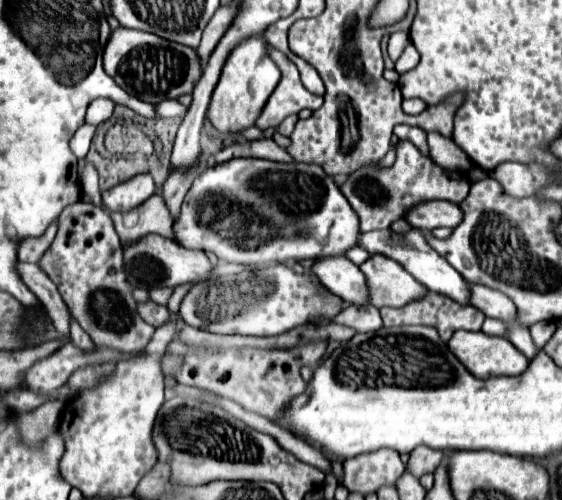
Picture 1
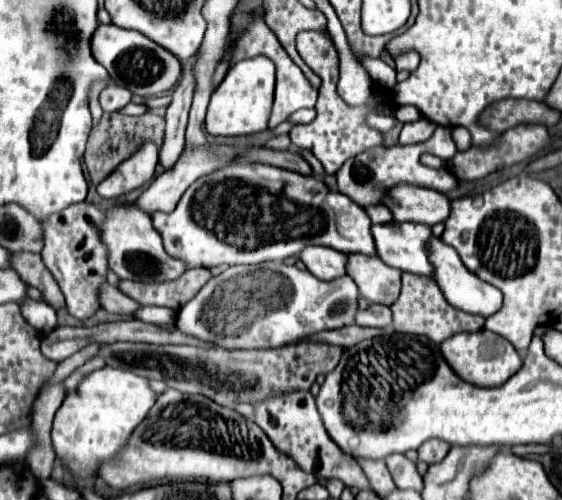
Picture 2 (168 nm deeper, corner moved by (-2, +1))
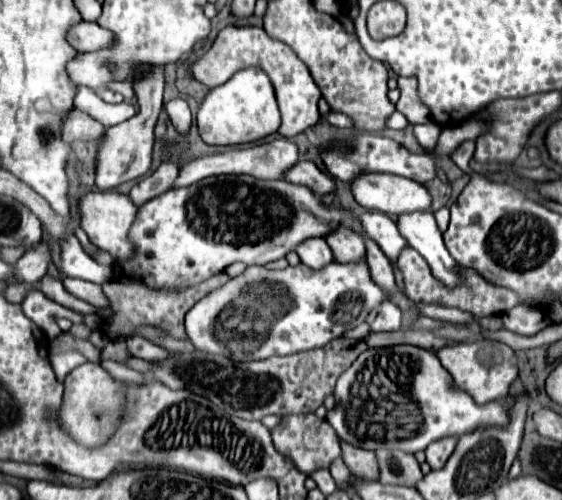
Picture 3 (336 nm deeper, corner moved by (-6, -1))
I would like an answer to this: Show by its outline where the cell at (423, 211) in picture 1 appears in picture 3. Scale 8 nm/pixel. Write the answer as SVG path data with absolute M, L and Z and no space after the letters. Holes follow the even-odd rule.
M362 173L352 183L354 199L370 211L382 211L388 215L428 211L430 195L428 191L406 177L390 173Z

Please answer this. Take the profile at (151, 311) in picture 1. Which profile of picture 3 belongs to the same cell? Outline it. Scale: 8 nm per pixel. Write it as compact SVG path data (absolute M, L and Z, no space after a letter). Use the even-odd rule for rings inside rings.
M64 277L62 283L64 283L66 291L72 293L74 297L84 299L84 301L88 301L94 307L108 307L106 295L102 293L100 285L90 283L90 281L82 281L82 279L72 279L72 277Z

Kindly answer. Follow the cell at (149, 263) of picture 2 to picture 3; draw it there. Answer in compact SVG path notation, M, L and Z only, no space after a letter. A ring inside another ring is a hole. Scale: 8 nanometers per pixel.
M88 191L78 197L78 215L82 215L80 227L86 231L90 243L108 251L114 261L132 257L128 231L130 231L130 225L134 223L136 211L138 209L134 207L134 203L126 195L116 193L116 191Z

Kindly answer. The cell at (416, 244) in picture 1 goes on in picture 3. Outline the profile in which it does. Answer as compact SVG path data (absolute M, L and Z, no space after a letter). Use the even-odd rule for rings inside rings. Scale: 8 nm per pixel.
M364 211L360 215L360 225L364 233L378 243L378 247L384 251L384 255L390 261L396 261L402 247L406 247L406 239L398 233L398 227L394 219L390 219L384 213L378 211Z

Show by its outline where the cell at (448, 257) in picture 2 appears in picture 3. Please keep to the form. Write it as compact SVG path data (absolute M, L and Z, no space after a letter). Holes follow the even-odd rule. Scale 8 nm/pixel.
M406 213L396 221L396 225L402 237L406 237L408 245L428 261L434 277L444 281L448 287L460 283L460 277L454 269L456 261L448 253L432 213Z

